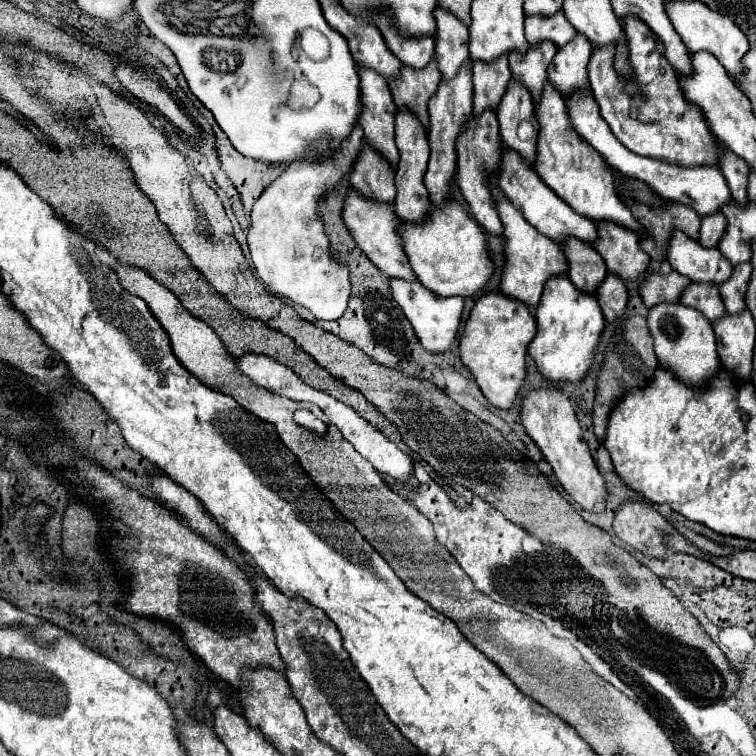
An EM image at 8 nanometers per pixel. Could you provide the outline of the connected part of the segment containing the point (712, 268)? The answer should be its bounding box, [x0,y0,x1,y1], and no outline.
[667,231,733,285]

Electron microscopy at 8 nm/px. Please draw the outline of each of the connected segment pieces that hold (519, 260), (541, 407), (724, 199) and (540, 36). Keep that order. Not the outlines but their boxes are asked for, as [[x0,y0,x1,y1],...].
[[491,185,567,309],[521,387,607,511],[567,91,731,217],[525,13,577,47]]

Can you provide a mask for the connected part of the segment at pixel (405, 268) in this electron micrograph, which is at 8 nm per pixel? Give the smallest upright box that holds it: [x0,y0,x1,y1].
[343,191,417,281]

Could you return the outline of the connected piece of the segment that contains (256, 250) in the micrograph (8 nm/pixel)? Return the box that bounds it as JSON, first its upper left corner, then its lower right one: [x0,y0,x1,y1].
[247,125,363,319]

